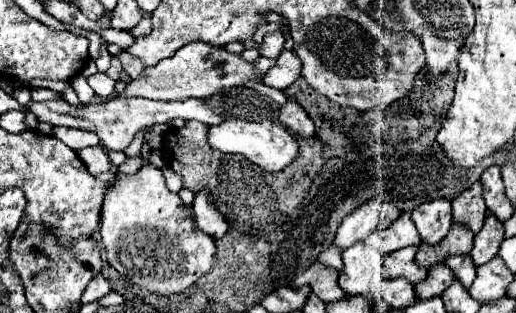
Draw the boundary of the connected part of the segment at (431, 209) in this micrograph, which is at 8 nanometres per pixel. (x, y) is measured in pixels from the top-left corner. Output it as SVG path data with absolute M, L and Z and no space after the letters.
M445 198L425 202L425 204L417 206L417 210L413 210L411 218L417 226L417 232L423 240L423 244L435 246L445 238L445 234L453 226L451 202L445 200Z

